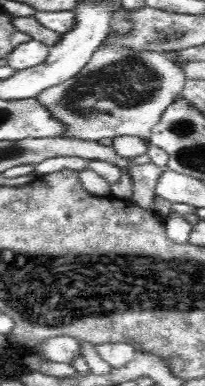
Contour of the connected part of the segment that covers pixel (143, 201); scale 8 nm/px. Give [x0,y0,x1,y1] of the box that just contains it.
[131,163,169,210]

